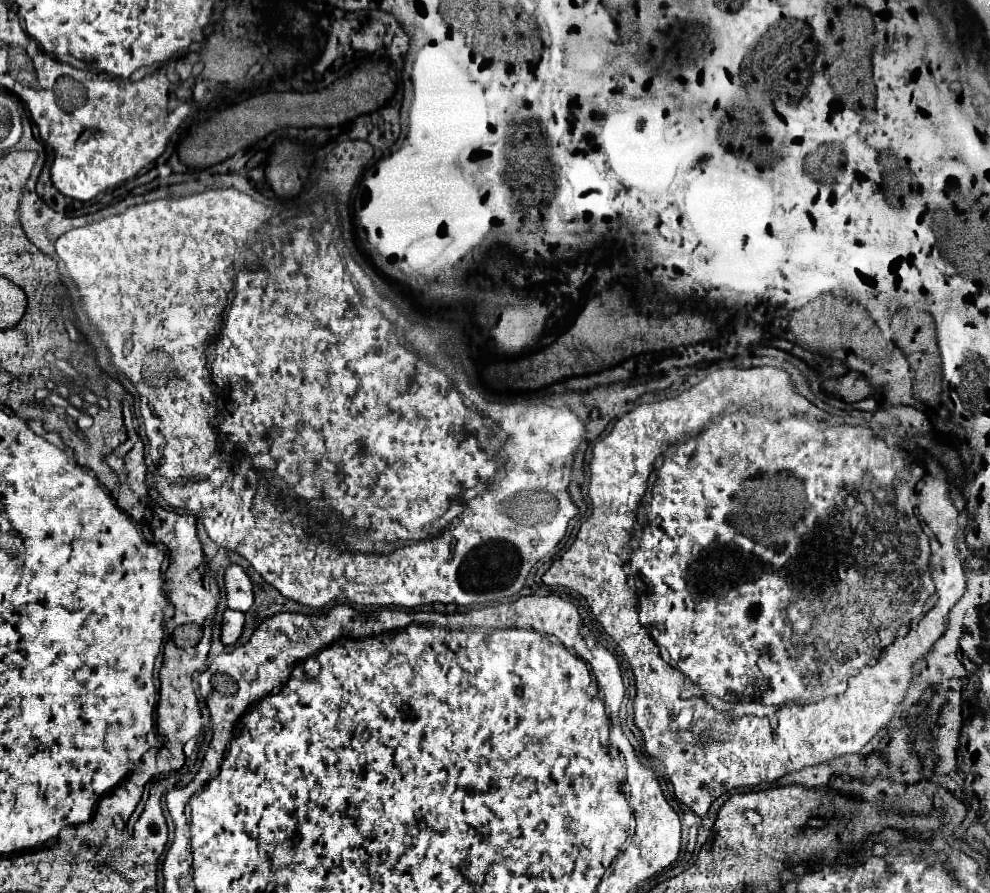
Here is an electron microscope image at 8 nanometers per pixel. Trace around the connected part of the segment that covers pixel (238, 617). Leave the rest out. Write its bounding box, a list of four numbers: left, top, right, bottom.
[222,609,244,645]

